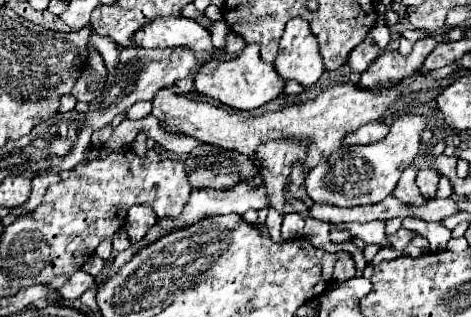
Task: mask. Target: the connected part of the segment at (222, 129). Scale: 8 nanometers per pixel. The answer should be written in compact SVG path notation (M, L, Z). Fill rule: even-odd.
M336 84L336 86L326 88L316 100L308 100L304 104L296 104L286 110L262 114L262 116L236 114L236 110L228 110L228 108L214 106L208 102L194 102L194 100L188 100L184 94L174 94L172 90L164 88L156 92L152 116L156 116L164 126L178 128L178 132L186 136L192 136L196 140L202 140L206 144L214 144L226 150L236 150L246 156L254 154L258 142L280 140L280 138L310 138L312 144L308 148L308 160L306 160L304 170L292 168L292 176L290 176L292 182L302 184L306 178L306 172L314 168L316 164L324 162L328 154L332 154L336 148L340 148L348 134L356 132L366 122L378 120L378 116L390 104L394 104L400 88L402 84L374 92L374 90L358 88L354 84Z

